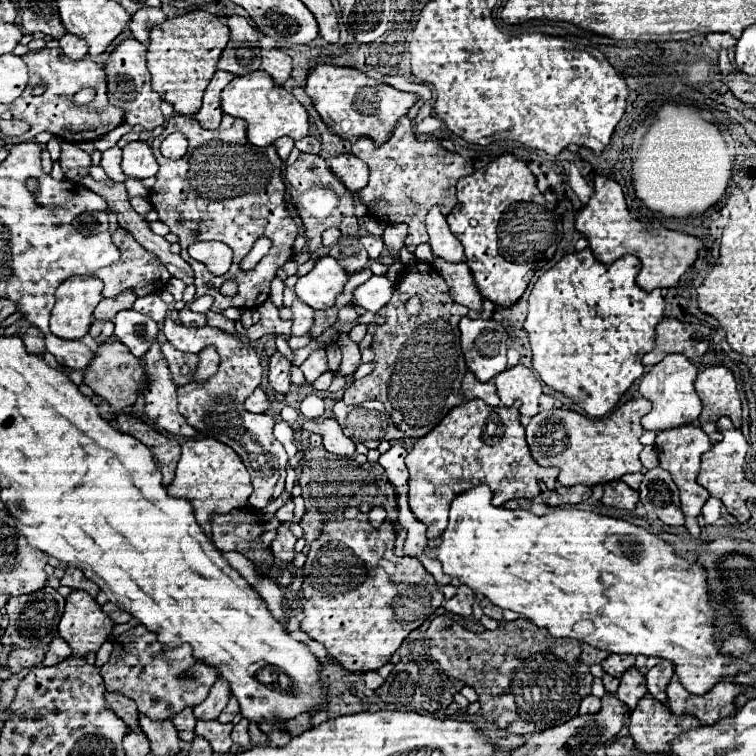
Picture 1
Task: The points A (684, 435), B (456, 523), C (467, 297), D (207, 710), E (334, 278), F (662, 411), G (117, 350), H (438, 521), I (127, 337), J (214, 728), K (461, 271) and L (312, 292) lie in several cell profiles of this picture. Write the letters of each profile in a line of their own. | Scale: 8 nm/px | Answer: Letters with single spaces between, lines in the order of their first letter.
A
B
C K
D
E L
F
G
H
I
J

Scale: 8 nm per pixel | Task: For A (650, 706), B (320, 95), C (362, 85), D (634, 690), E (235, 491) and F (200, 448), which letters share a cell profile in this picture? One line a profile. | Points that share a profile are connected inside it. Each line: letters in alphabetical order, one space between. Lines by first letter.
A
B C
D
E F

